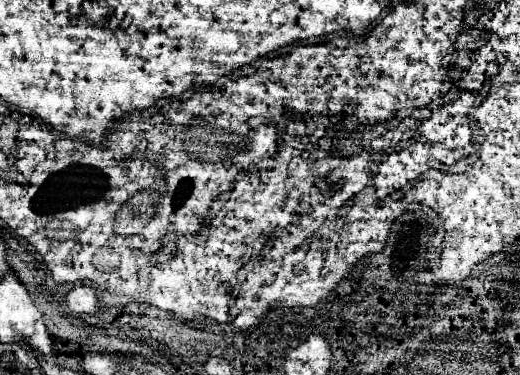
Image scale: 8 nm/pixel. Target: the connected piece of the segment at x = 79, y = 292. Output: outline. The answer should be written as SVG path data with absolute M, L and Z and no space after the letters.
M75 285L67 295L65 295L65 303L71 311L75 313L95 313L99 307L99 299L95 289L87 287L87 285Z

